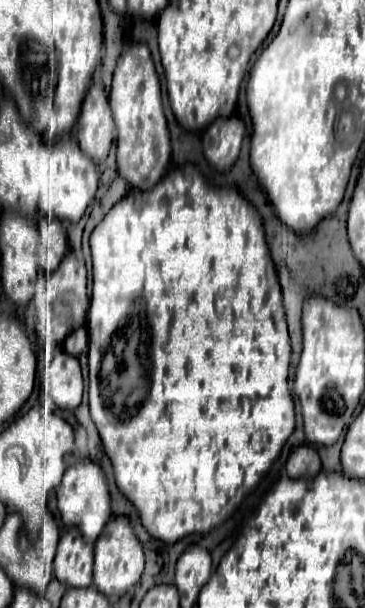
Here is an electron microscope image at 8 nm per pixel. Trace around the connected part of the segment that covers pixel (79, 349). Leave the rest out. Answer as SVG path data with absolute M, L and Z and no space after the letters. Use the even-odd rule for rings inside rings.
M81 325L77 331L71 331L69 333L69 339L65 339L63 347L69 355L81 355L85 349L87 349L87 341L89 341L89 335L87 335L87 327Z

